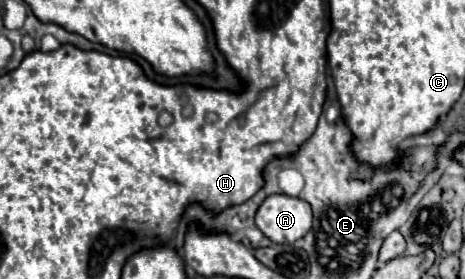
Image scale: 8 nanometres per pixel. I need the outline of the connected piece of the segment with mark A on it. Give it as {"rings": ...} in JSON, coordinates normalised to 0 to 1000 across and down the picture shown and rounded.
{"rings":[[[589,695],[559,731],[551,760],[551,810],[594,875],[628,875],[667,824],[671,746],[662,746],[645,710]]]}

